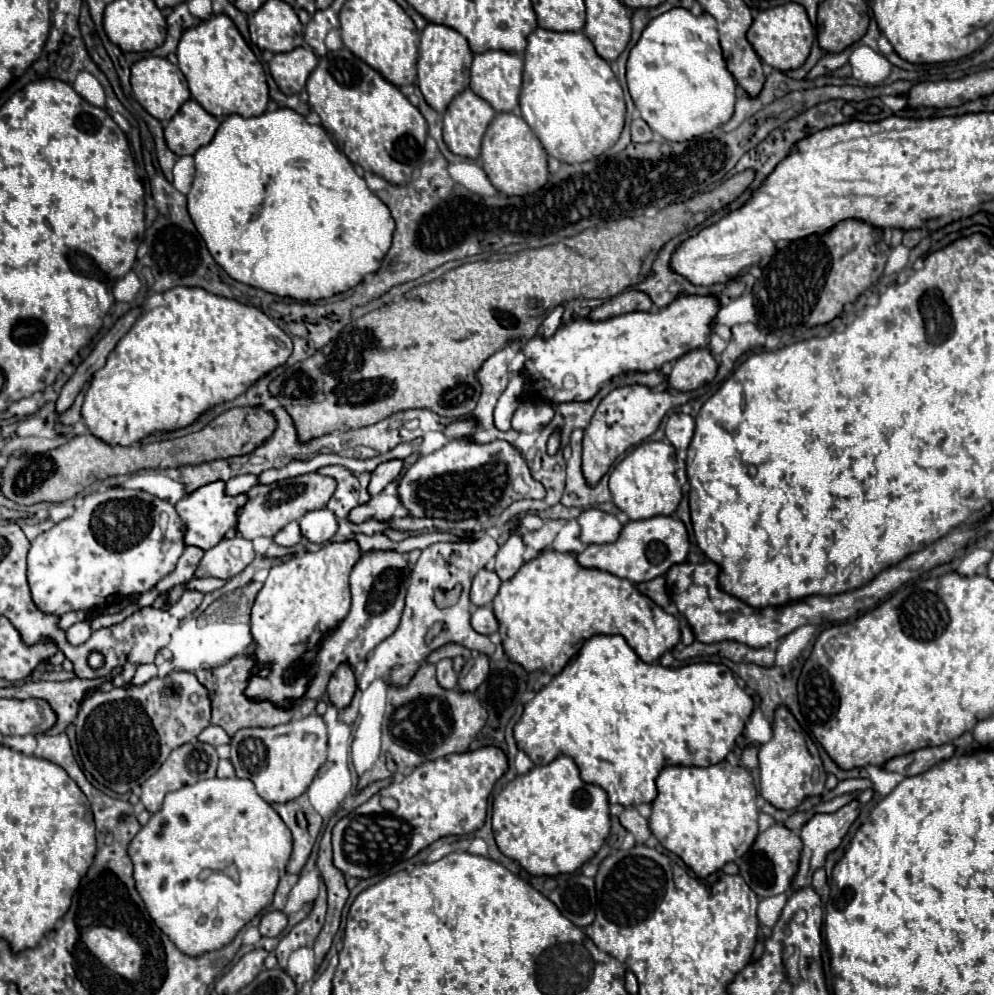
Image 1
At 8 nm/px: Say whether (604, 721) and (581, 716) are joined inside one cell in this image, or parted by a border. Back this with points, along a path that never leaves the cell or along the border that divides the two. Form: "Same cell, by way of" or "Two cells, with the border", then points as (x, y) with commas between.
Same cell, by way of (592, 717)

